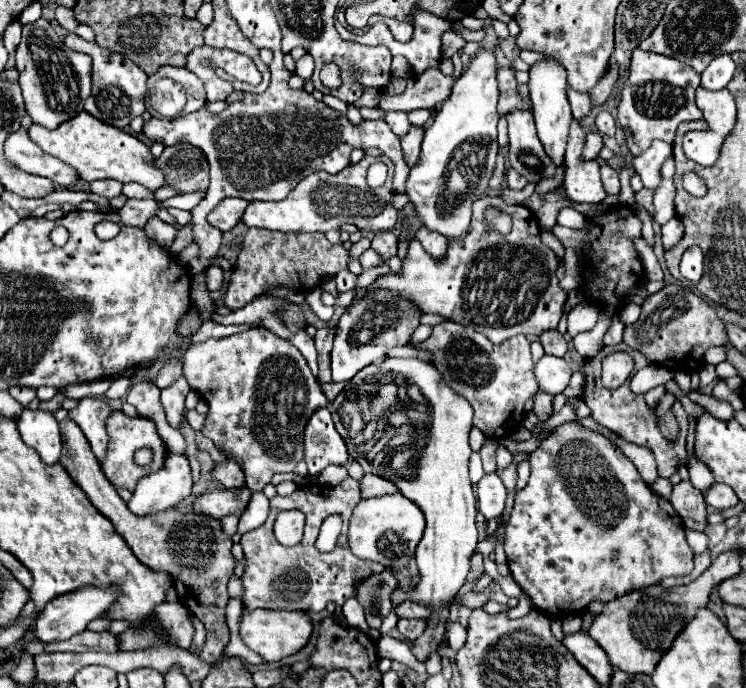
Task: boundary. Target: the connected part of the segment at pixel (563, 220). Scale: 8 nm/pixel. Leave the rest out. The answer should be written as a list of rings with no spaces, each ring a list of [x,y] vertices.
[[[564,208],[564,210],[558,214],[558,224],[580,230],[580,228],[588,226],[588,220],[586,220],[580,212],[576,212],[576,210],[572,210],[572,208]]]

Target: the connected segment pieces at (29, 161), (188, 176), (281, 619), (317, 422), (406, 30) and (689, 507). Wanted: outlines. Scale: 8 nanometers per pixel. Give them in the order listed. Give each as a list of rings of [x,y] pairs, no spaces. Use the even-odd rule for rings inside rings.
[[[24,128],[14,132],[12,136],[8,136],[8,140],[4,144],[4,152],[6,152],[6,158],[10,162],[14,162],[16,166],[20,166],[22,170],[50,178],[54,184],[58,184],[62,188],[72,188],[80,182],[80,174],[72,166],[42,152],[28,138],[28,132]]]
[[[190,144],[166,146],[156,166],[166,174],[168,186],[180,192],[196,192],[208,188],[208,160],[204,152]]]
[[[254,610],[244,612],[240,618],[240,636],[248,648],[258,652],[266,662],[280,662],[300,652],[312,636],[312,620],[304,612],[286,610]]]
[[[320,408],[306,426],[304,436],[304,462],[308,464],[310,476],[318,476],[326,466],[348,462],[348,450],[342,436],[336,432],[328,408]]]
[[[384,18],[384,22],[388,24],[392,36],[400,42],[408,42],[410,40],[410,24],[408,22],[400,22],[400,20],[394,20],[394,18]]]
[[[680,482],[674,486],[670,504],[680,514],[688,530],[704,532],[706,528],[706,504],[702,492],[698,492],[690,482]]]

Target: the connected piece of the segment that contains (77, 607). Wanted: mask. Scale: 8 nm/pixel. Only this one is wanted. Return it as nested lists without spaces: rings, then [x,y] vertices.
[[[84,586],[82,590],[70,592],[66,596],[58,596],[54,600],[50,600],[46,604],[46,608],[40,612],[36,624],[34,624],[34,638],[48,644],[48,642],[56,642],[56,640],[68,640],[74,634],[80,634],[86,630],[86,624],[94,618],[98,618],[100,614],[104,614],[110,604],[118,598],[118,592],[114,588],[96,588],[96,586]]]

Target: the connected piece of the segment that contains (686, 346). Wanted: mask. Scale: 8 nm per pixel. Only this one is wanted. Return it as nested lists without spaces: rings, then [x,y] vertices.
[[[666,284],[660,292],[646,298],[640,320],[624,328],[624,342],[630,348],[644,352],[644,356],[658,366],[668,370],[696,372],[704,366],[704,352],[712,346],[724,346],[728,338],[722,320],[702,296],[688,288]]]

